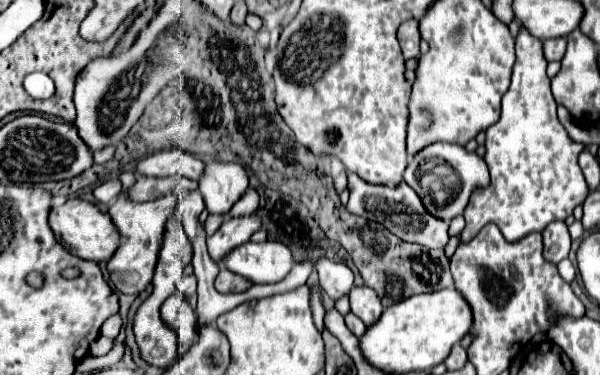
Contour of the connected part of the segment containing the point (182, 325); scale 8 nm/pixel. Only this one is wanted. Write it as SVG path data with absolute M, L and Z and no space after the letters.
M172 294L170 298L166 298L160 308L160 316L164 324L178 334L180 344L192 346L192 342L196 342L196 312L190 308L182 294Z

